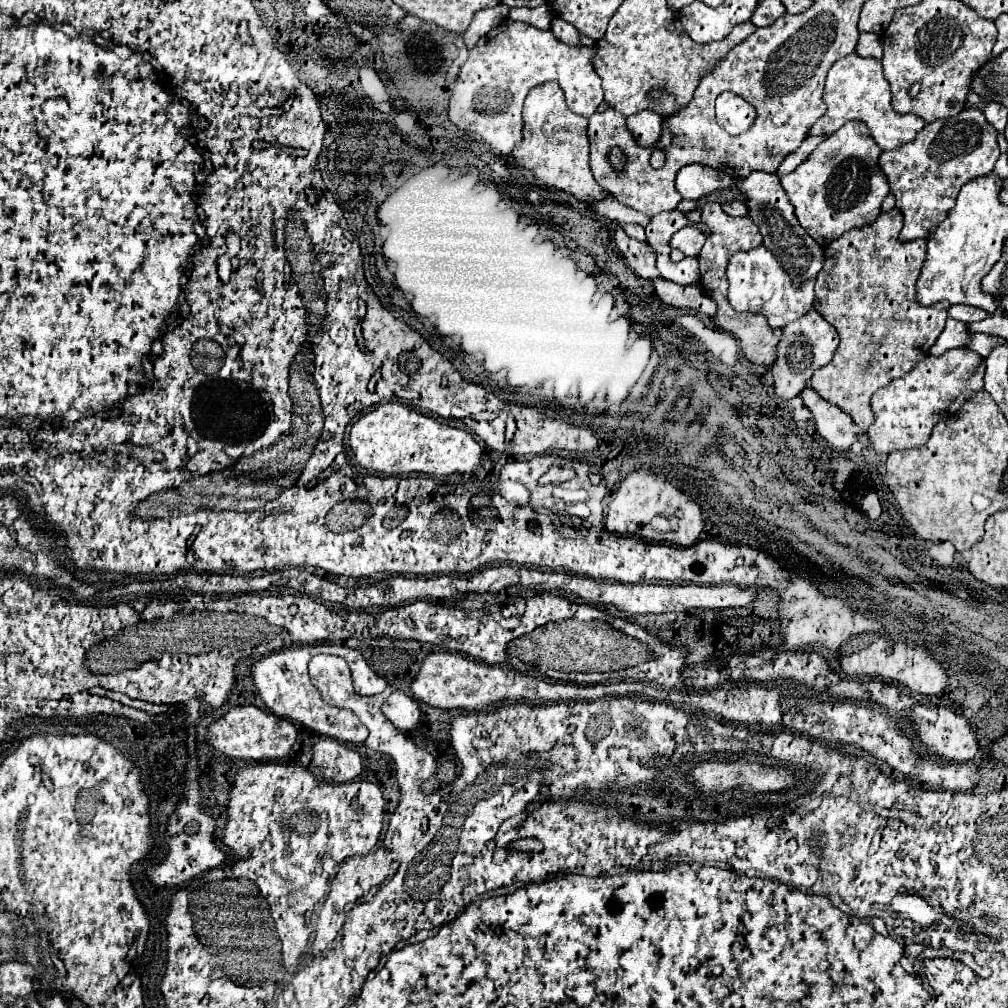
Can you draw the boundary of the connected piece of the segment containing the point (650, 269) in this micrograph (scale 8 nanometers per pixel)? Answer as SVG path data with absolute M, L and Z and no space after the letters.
M617 227L617 231L615 231L615 243L617 243L619 251L623 253L623 257L627 259L629 267L639 277L649 279L649 281L661 279L661 275L659 275L659 271L655 267L655 249L651 245L639 243L637 239L627 237L621 227Z

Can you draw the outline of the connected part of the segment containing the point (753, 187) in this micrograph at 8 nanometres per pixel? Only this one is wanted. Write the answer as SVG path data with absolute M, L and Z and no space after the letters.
M751 173L743 183L739 183L739 189L745 193L745 201L733 201L733 203L723 203L723 209L727 215L733 217L747 217L747 207L749 207L749 217L751 221L759 227L759 233L763 235L763 245L781 261L781 267L793 277L793 285L803 285L809 279L815 279L817 273L823 269L823 247L801 229L793 205L789 203L785 191L781 189L779 177L773 173Z

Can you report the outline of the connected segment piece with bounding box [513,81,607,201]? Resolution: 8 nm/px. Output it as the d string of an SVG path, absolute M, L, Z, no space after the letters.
M547 81L529 91L523 107L523 121L523 139L513 149L513 157L519 167L531 171L535 179L543 181L545 185L575 195L579 201L607 197L607 191L595 183L589 169L587 119L567 109L557 81Z

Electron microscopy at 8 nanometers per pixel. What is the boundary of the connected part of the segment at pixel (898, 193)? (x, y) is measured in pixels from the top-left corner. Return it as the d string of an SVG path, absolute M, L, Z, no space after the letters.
M973 107L963 109L955 117L931 121L921 129L921 133L917 135L915 141L903 145L897 151L881 153L879 167L881 167L881 171L885 173L885 177L889 181L891 193L895 195L895 201L897 201L897 209L901 209L901 213L903 213L901 241L913 241L917 237L927 239L933 233L933 229L937 229L937 225L941 221L945 221L945 217L953 209L959 189L967 181L983 177L985 173L991 173L993 167L995 167L995 161L999 159L999 155L1001 155L1001 151L999 151L995 127L985 119L981 109L973 109Z

